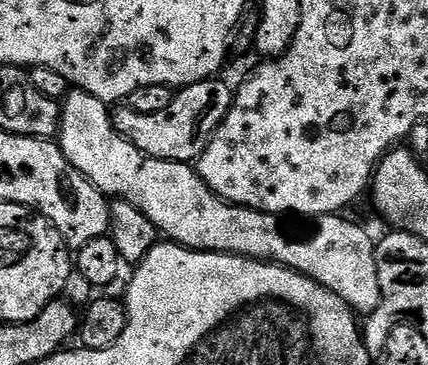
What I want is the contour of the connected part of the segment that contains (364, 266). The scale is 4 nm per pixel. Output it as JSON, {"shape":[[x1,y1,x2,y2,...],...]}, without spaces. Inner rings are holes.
{"shape":[[71,90,61,104,62,108,62,128,59,129,56,142,61,147,64,157,77,171,90,181,97,191,109,197,111,200,123,199,130,205,134,206,152,221,152,225,158,230,169,242,179,243,182,247,187,247,189,251,207,251,208,253,216,253,217,255,239,255,245,259,258,259,262,263,279,263,281,267,292,269,296,273,300,273,304,277,308,277,312,281,316,281,320,285,324,285,324,289,328,289,332,293,336,293,336,297,340,297,348,304,350,310,355,313,363,313,362,311,377,312,380,301,382,300,382,290,380,289,380,277,376,269,376,257,374,256,375,240,370,240,370,235,358,223,353,223,347,216,342,213,332,215,273,215,267,211,257,211,251,207,237,207,234,203,227,203,225,199,221,199,203,179,198,176,197,170,189,163,177,163,176,161,164,161,157,159,151,155,146,155,140,149,136,149,136,145,132,145,132,141,128,141,125,137,114,128,114,117,111,108,107,104,101,103,96,97,92,97,92,93,87,91]]}

